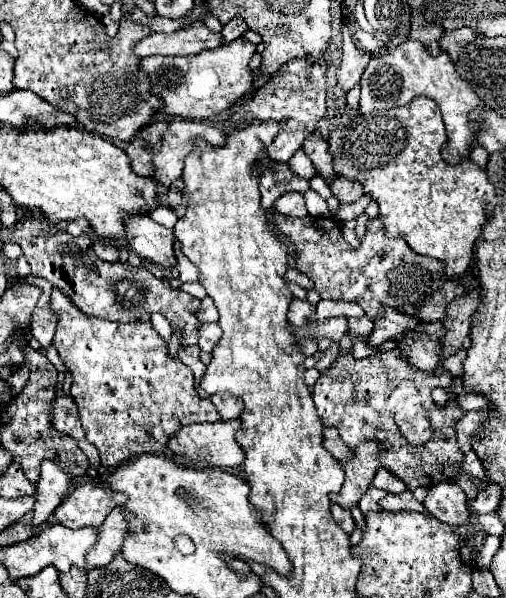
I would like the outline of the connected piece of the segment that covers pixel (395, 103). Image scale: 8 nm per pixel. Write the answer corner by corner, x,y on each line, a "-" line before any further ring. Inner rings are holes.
408,39
408,41
400,43
390,55
380,55
380,57
370,59
366,71
362,73
360,83
362,83
360,111
402,107
402,105
408,105
418,95
426,95
426,97
434,99
438,103
438,107
442,109
442,117
444,117
446,133
448,133
448,141
442,149
442,159
450,165
456,165
470,155
476,135
484,127
482,119
470,121
470,117
468,117
470,111
484,109
482,107
484,103
480,103
480,99
472,91
472,87
458,77
448,53
432,57
418,41

